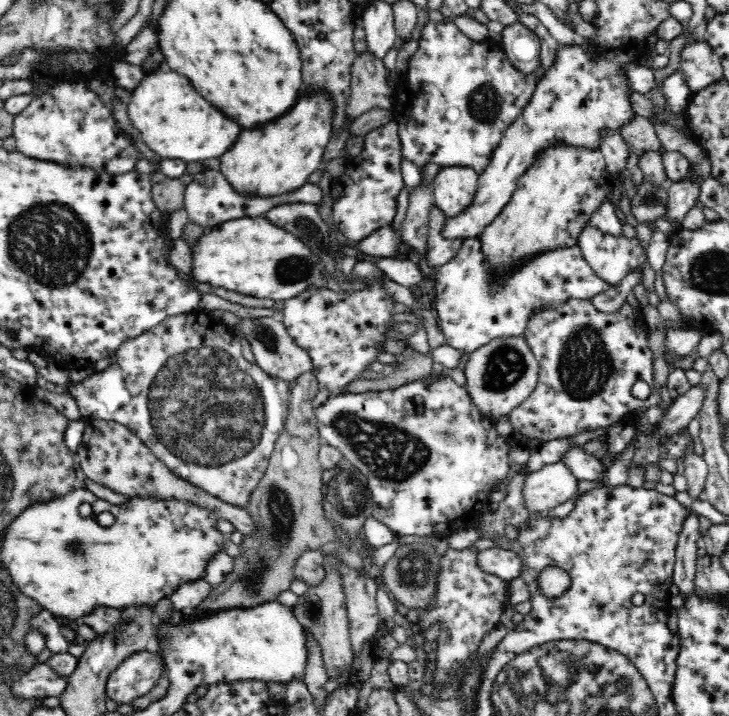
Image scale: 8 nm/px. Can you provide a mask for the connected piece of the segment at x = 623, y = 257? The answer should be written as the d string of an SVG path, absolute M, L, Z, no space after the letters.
M590 226L580 233L577 246L596 276L610 286L616 286L626 276L631 276L633 270L641 268L647 259L636 237L633 240L622 235L615 238Z

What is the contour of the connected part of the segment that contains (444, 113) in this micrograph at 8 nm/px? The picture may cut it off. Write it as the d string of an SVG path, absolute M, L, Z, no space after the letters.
M450 17L438 22L428 19L417 41L418 49L391 108L399 125L403 158L418 168L434 162L442 168L461 166L480 174L503 134L530 102L536 76L516 70L496 42L468 38Z

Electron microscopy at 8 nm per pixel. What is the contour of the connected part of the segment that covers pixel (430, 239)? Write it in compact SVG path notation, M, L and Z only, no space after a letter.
M434 205L430 212L429 233L426 238L427 248L426 255L424 255L427 268L438 268L451 262L462 247L462 239L450 240L442 237L442 228L446 220L447 217Z

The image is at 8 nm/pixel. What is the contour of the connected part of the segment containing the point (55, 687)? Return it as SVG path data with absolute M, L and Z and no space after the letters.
M42 661L31 667L20 680L10 684L11 694L15 700L45 699L60 697L66 689L67 678L59 678Z

